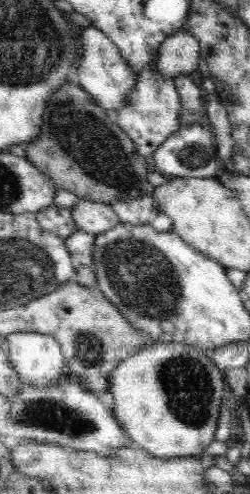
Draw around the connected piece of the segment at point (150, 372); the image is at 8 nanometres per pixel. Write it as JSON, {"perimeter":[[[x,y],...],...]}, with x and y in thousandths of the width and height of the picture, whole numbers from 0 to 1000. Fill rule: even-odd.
{"perimeter":[[[616,692],[564,706],[540,721],[508,723],[444,759],[440,787],[452,802],[460,850],[492,860],[524,893],[628,927],[796,925],[856,889],[868,852],[912,785],[892,751],[860,741],[840,717],[756,698]]]}

